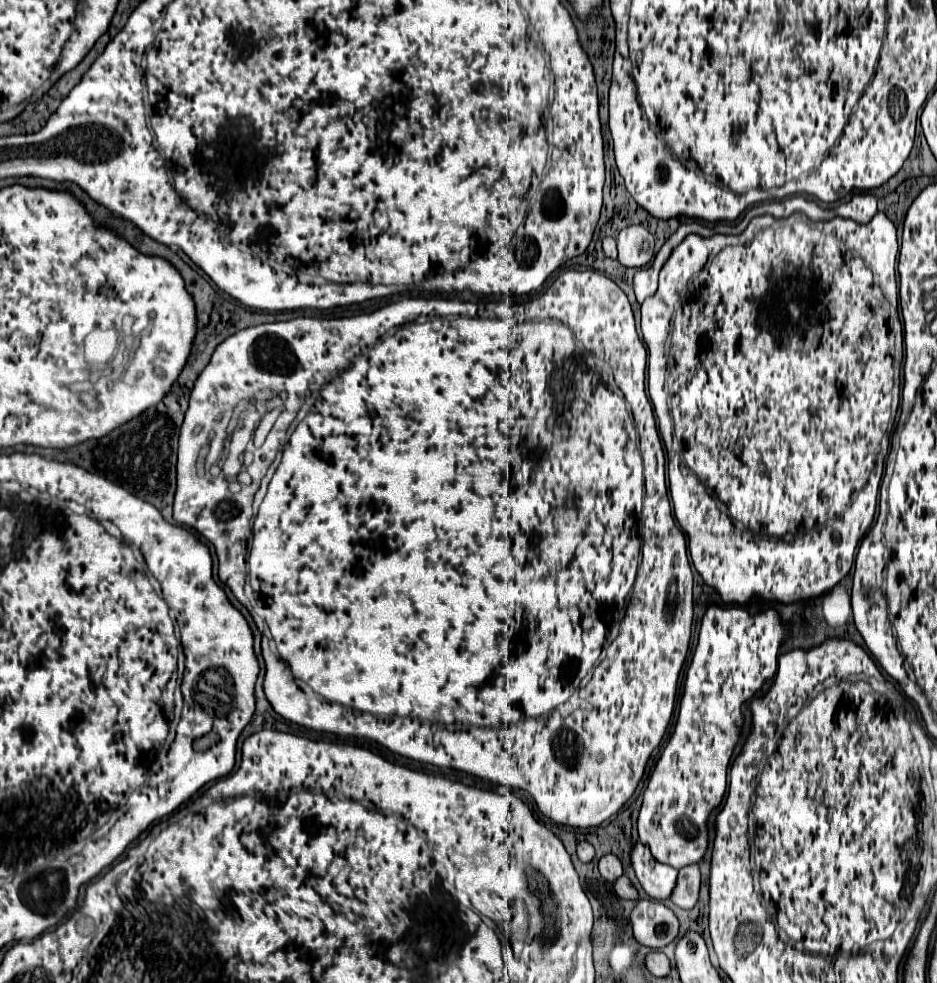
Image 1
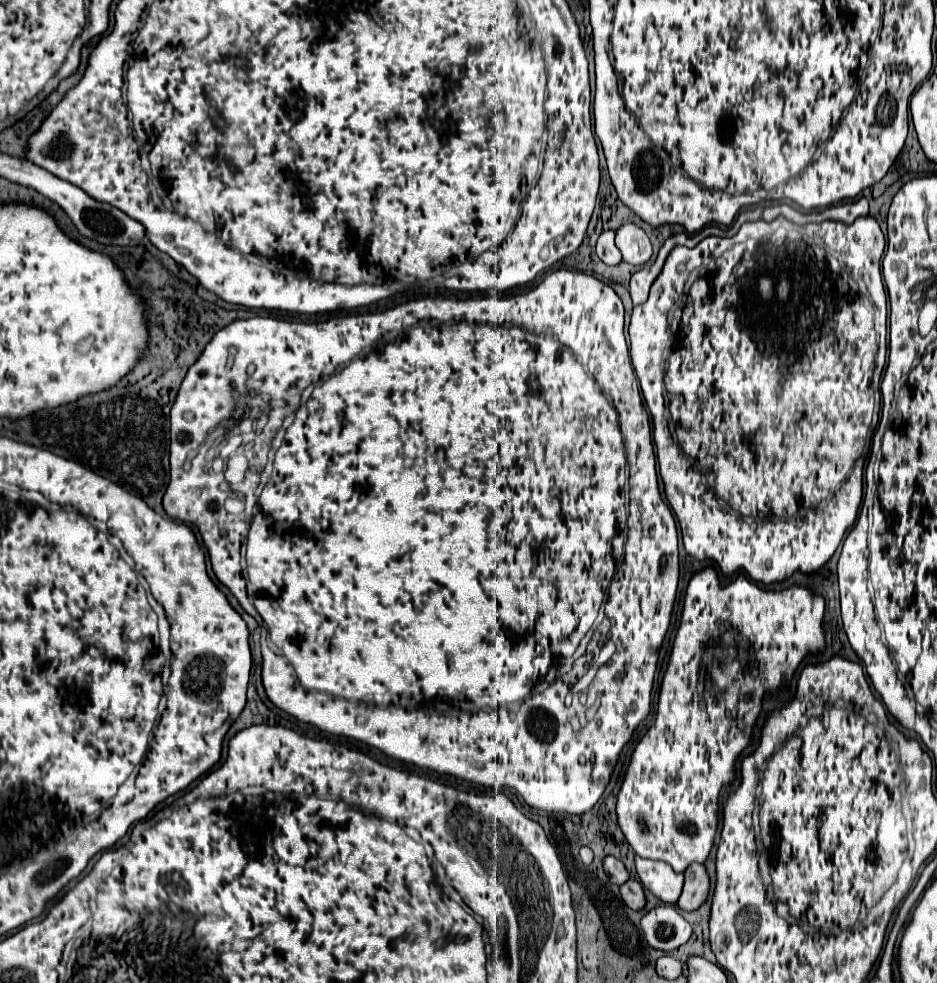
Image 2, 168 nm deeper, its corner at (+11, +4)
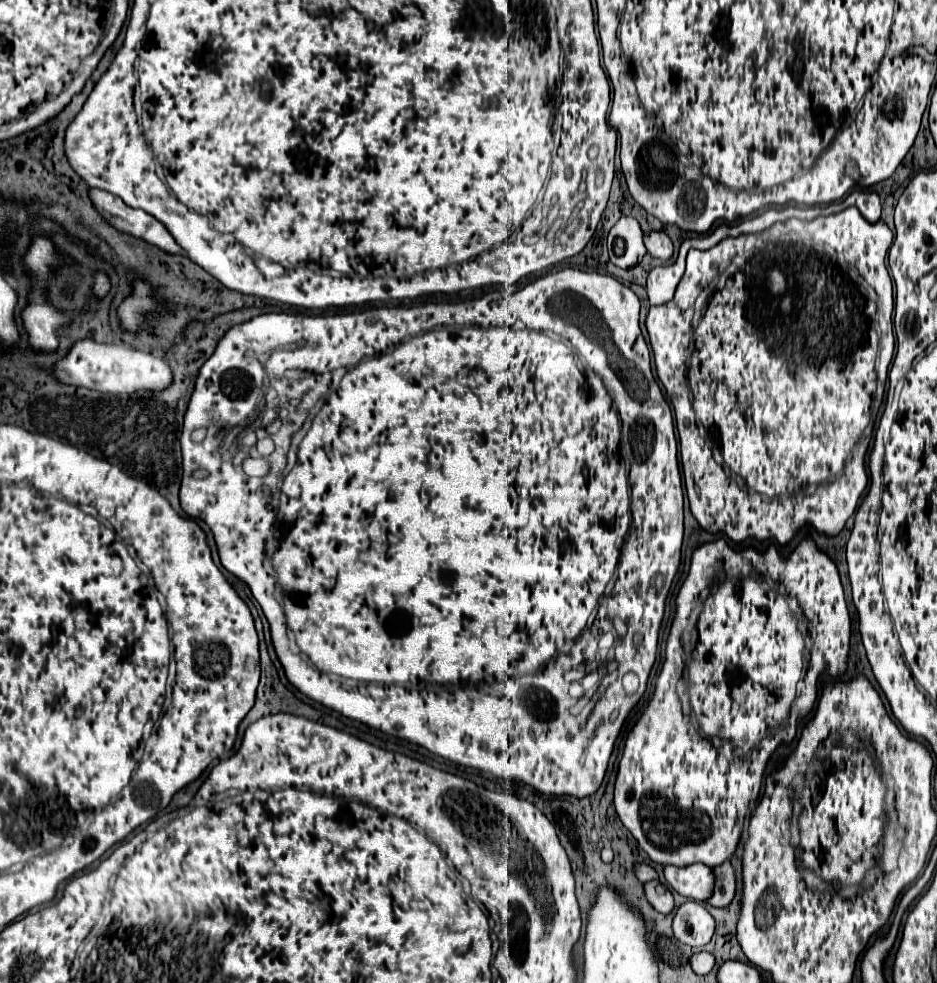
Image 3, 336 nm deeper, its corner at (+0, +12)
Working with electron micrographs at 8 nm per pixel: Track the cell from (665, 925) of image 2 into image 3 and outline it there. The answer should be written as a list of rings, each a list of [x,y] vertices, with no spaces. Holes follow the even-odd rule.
[[[689,900],[675,910],[673,920],[675,938],[689,946],[705,946],[715,934],[715,918],[701,902]]]

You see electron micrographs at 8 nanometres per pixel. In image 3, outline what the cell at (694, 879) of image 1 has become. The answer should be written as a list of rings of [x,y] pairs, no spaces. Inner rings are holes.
[[[723,862],[721,866],[715,868],[715,894],[711,896],[709,904],[717,908],[727,908],[731,900],[735,898],[737,892],[737,880],[735,880],[735,870],[731,862]]]

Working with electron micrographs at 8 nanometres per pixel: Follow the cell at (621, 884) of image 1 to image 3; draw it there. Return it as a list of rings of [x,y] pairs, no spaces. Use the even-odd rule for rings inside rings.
[[[659,880],[645,884],[645,896],[647,896],[649,904],[661,914],[669,914],[675,910],[675,900],[673,900],[671,890],[665,884],[661,884]]]

